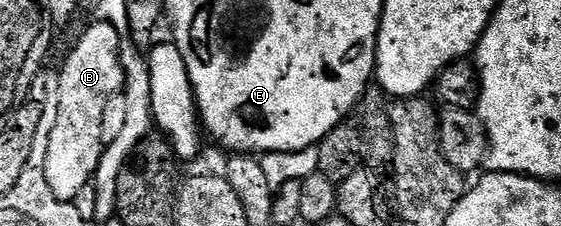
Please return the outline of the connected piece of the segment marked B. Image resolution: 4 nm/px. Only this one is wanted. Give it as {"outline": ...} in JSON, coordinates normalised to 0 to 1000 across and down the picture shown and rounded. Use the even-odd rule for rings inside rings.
{"outline":[[[182,88],[169,102],[141,168],[105,327],[102,566],[87,611],[87,690],[80,699],[80,779],[94,867],[125,894],[168,792],[187,633],[180,549],[187,469],[221,394],[223,314],[212,243],[214,137]]]}

